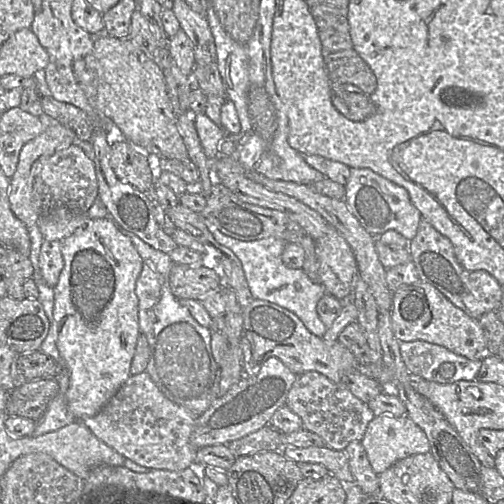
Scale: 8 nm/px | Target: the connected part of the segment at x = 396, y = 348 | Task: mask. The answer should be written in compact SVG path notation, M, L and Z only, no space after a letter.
M391 311L380 312L378 340L382 365L392 374L391 390L404 403L407 414L427 436L430 453L440 468L453 483L455 489L480 493L481 463L469 446L457 433L447 418L425 397L418 394L411 385L411 375L406 369L400 353L400 341L395 337L391 325Z

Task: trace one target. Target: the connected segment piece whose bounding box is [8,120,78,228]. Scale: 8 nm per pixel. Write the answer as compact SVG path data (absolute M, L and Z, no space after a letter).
M46 120L45 122L46 129L22 147L19 153L16 171L10 178L8 199L11 211L27 228L35 225L40 217L33 200L33 184L36 175L50 156L61 149L77 144L78 140L74 131L59 122L51 120Z

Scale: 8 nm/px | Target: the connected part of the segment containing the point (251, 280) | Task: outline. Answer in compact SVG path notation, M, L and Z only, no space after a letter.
M209 225L208 228L215 240L233 251L241 261L254 299L264 300L291 311L300 318L312 334L320 338L324 336L327 327L317 314L317 304L327 294L326 290L318 282L311 280L303 269L291 269L284 264L282 254L287 242L278 238L241 241L222 234L212 225Z

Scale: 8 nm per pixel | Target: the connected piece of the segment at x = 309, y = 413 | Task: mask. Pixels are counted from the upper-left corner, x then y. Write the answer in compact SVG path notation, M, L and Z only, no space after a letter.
M318 372L298 375L286 404L297 414L303 428L321 437L333 450L344 450L351 442L361 441L368 424L376 417L367 403L355 397L343 383L334 383Z

